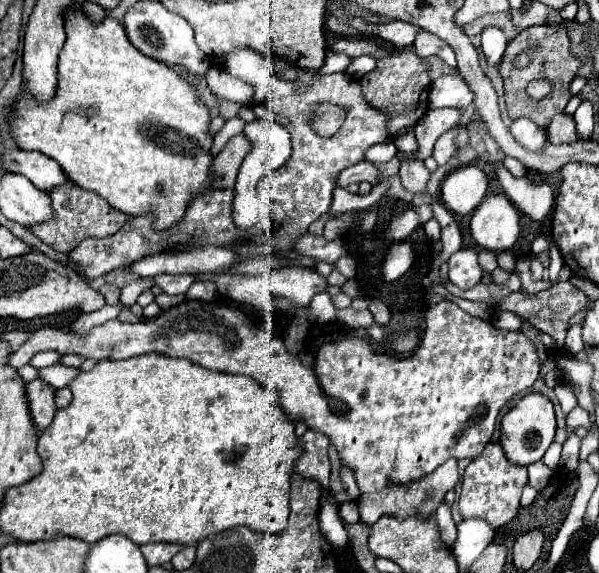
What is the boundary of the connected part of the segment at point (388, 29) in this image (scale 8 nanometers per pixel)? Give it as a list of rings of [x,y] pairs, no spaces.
[[[352,18],[350,24],[360,30],[362,34],[376,34],[382,40],[394,44],[394,46],[410,46],[416,36],[416,26],[410,26],[406,22],[390,22],[390,24],[368,24],[358,18]]]

